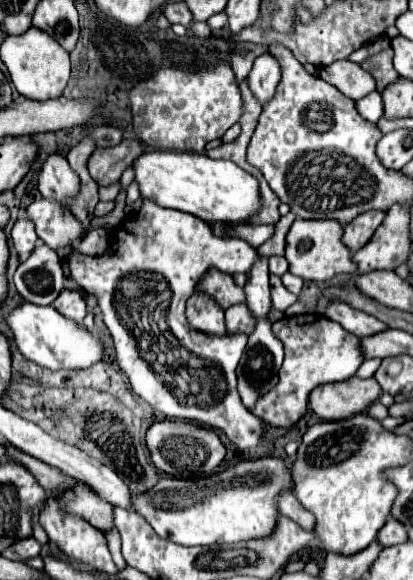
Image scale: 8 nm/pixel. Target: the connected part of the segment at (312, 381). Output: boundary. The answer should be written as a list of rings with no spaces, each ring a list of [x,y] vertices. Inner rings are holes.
[[[298,314],[282,318],[272,324],[272,332],[284,344],[284,364],[280,370],[280,382],[250,408],[250,412],[264,422],[280,428],[294,426],[304,414],[308,404],[308,394],[326,382],[342,382],[356,374],[364,362],[360,348],[360,338],[346,332],[338,322],[328,320],[322,314]]]

